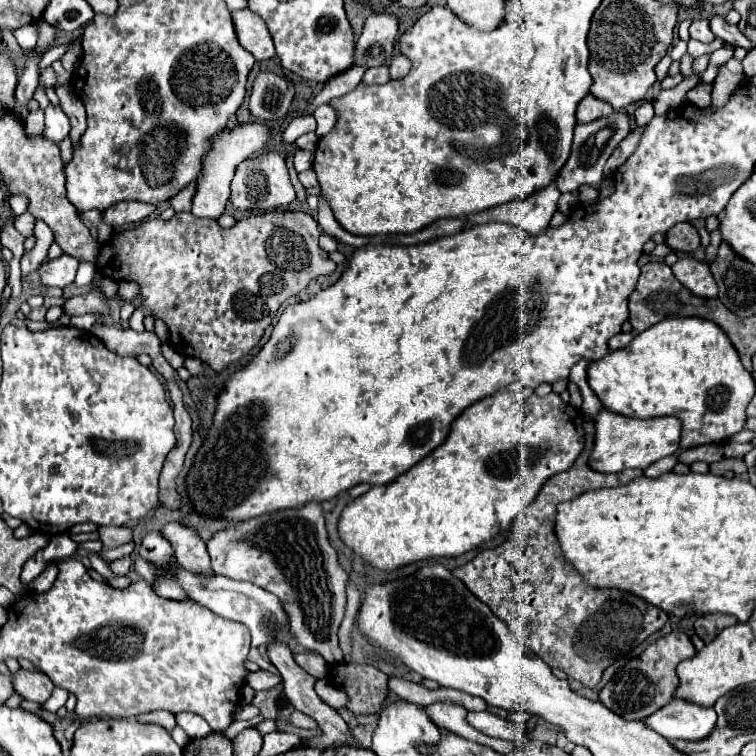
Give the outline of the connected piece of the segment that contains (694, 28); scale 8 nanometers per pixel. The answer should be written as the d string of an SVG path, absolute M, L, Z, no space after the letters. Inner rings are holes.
M700 19L700 21L694 21L690 25L690 37L696 39L696 41L702 41L702 43L710 43L714 41L714 33L710 31L710 25L706 19Z

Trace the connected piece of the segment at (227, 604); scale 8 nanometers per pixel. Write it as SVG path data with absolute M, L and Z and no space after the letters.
M180 563L174 569L176 579L180 581L180 585L184 585L184 591L188 593L188 599L196 601L198 605L210 609L212 613L224 617L224 619L232 619L236 623L242 623L250 629L252 635L252 645L260 647L264 643L268 643L268 635L276 635L278 631L282 631L286 627L286 615L284 609L280 605L280 599L266 591L260 589L258 585L252 585L248 581L236 581L224 575L200 575L200 573L192 573L188 569L184 569Z

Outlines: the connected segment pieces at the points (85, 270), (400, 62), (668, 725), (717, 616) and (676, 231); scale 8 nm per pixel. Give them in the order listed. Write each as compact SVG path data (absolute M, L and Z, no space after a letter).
M80 263L78 267L78 275L76 275L76 287L88 287L94 279L94 273L96 273L96 267L92 263Z
M394 57L390 63L390 79L402 79L410 71L410 61L406 57Z
M672 701L654 715L646 719L646 725L666 737L686 739L686 741L702 741L708 737L716 725L716 711L712 707L702 709L684 701Z
M706 613L706 615L700 615L696 621L694 621L694 629L696 629L696 635L704 641L704 643L712 643L716 639L716 635L734 625L736 623L736 617L732 615L724 615L724 613Z
M680 223L680 225L674 225L672 229L668 229L666 245L672 251L690 253L700 247L700 237L698 237L698 231L690 223Z

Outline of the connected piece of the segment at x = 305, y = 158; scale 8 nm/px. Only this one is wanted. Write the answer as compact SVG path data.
M298 149L298 151L296 151L296 155L294 155L294 169L296 169L298 173L302 173L302 171L310 169L310 167L312 167L312 157L314 157L312 153Z

